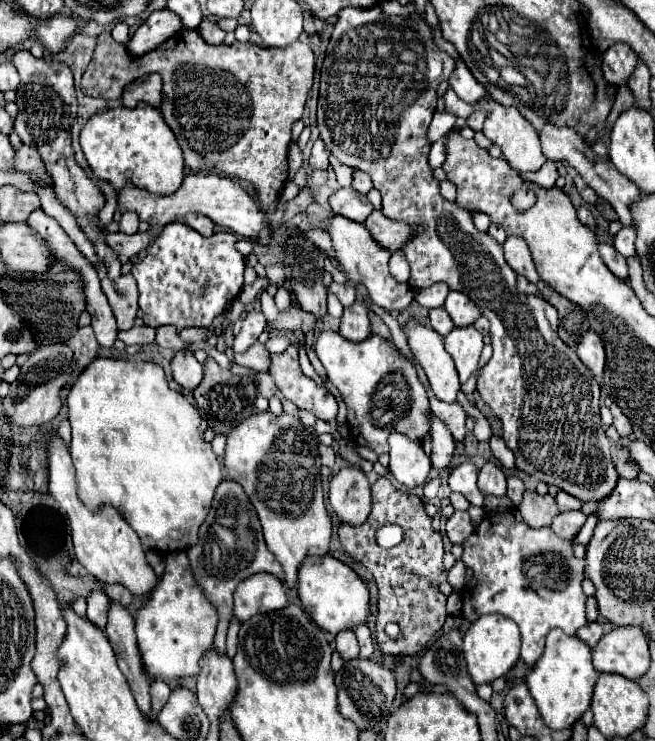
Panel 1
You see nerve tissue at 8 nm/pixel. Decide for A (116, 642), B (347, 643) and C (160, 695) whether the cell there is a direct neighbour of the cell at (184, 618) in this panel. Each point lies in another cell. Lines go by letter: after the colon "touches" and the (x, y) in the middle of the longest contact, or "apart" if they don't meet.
A: touches (139, 652)
B: apart
C: touches (160, 679)

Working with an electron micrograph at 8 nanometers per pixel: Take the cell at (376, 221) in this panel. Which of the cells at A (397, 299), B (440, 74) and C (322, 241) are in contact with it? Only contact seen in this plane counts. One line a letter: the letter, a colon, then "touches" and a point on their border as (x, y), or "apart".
A: touches (375, 240)
B: touches (402, 222)
C: apart

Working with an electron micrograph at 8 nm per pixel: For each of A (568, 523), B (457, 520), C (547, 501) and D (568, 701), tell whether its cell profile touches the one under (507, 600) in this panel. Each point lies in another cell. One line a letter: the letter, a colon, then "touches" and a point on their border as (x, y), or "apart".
A: touches (558, 535)
B: touches (468, 537)
C: touches (527, 524)
D: touches (545, 639)

